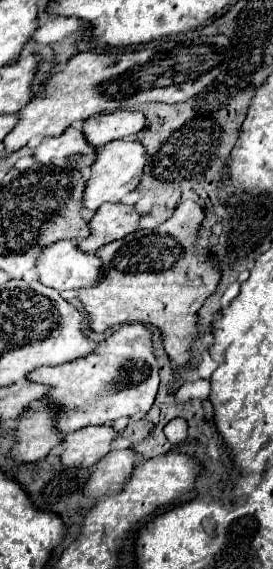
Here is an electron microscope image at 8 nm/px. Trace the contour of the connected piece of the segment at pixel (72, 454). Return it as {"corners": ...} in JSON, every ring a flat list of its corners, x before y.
{"corners":[[109,425,83,427,75,433,67,433,59,445,59,459,65,467,91,467,111,451,109,443,113,437,115,431]]}

